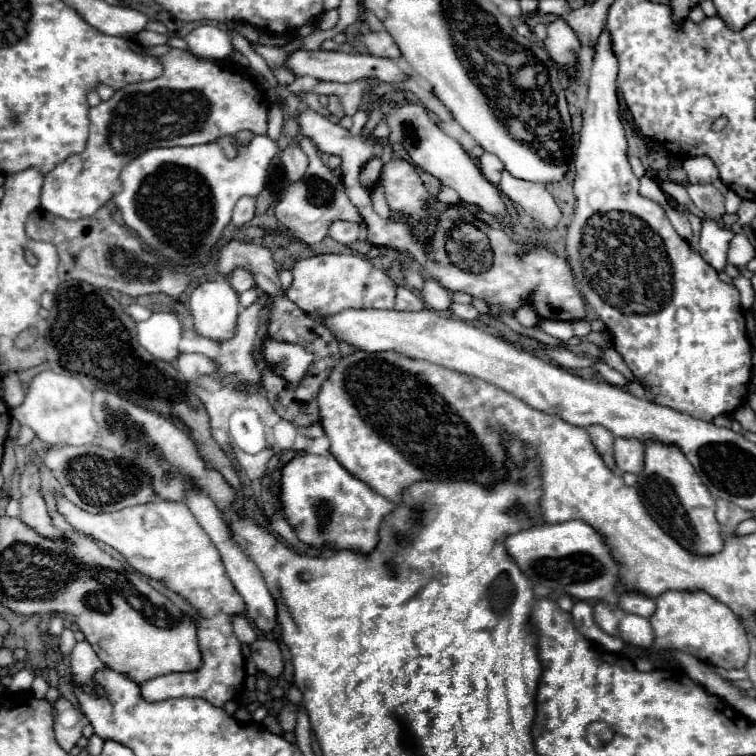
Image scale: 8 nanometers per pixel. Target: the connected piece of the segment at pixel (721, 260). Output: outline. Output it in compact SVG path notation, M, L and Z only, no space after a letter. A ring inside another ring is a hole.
M706 217L700 235L700 255L708 261L714 271L724 271L728 265L728 243L732 239L730 229L722 229L714 219Z

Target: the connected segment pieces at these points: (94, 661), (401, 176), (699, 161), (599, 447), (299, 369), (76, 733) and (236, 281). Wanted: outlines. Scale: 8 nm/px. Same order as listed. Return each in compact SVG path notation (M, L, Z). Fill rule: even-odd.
M84 639L84 641L78 641L72 649L72 675L74 675L74 681L82 683L86 691L100 691L100 687L94 685L92 681L92 675L94 671L102 669L104 663L98 659L98 655L94 653L94 649L90 647L90 643Z
M390 161L382 169L382 183L386 189L386 201L390 209L398 215L404 215L416 235L426 231L424 203L428 199L428 191L414 167L408 161Z
M708 155L688 157L682 167L692 183L714 183L718 179L718 169L714 167L714 161Z
M592 425L592 427L588 427L586 431L588 431L588 435L590 435L590 439L592 439L594 447L596 447L596 451L598 451L600 457L604 459L606 467L616 469L616 465L614 465L614 455L612 455L614 435L612 435L610 431L606 431L604 427L600 427L600 425Z
M270 337L262 339L260 357L264 365L290 385L298 385L314 363L314 355L310 355L306 347L298 347L298 343L282 343Z
M58 697L54 703L54 733L56 741L60 743L62 749L70 751L78 739L82 737L82 727L84 727L84 717L76 705L72 705L68 699Z
M236 267L236 269L228 275L228 281L230 281L230 285L232 285L238 293L242 293L242 291L246 291L246 289L250 289L250 287L256 285L256 283L254 283L254 277L250 275L250 271L246 271L246 267Z

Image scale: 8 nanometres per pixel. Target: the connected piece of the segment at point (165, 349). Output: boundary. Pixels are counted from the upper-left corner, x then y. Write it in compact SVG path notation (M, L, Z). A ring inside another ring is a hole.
M152 313L150 319L136 325L138 343L156 359L174 361L178 357L178 341L182 325L174 313Z

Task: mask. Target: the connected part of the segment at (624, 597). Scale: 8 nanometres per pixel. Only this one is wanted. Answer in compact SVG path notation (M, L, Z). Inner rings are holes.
M628 591L628 593L622 593L622 595L620 595L618 605L620 605L620 609L624 609L624 611L628 611L628 613L642 615L642 617L650 617L650 615L654 613L656 601L650 599L648 595L638 593L638 591Z

